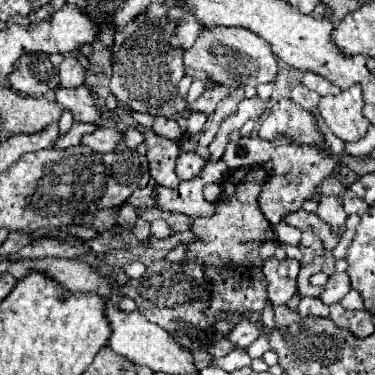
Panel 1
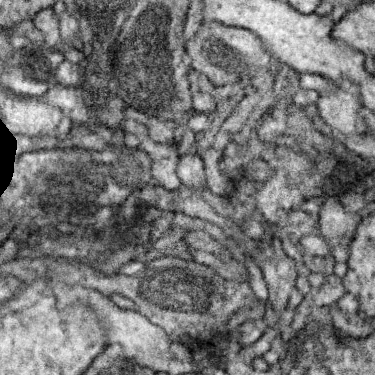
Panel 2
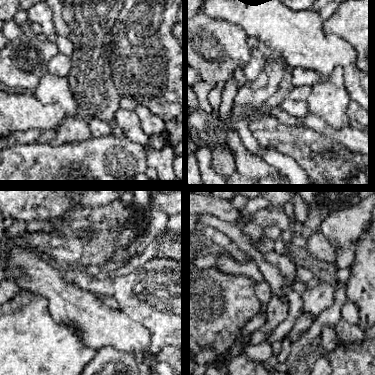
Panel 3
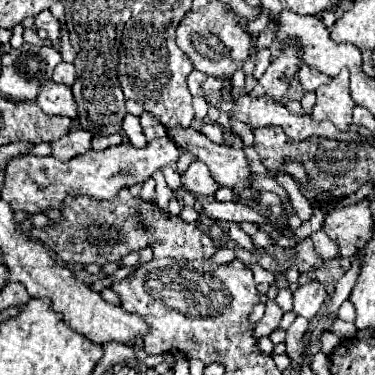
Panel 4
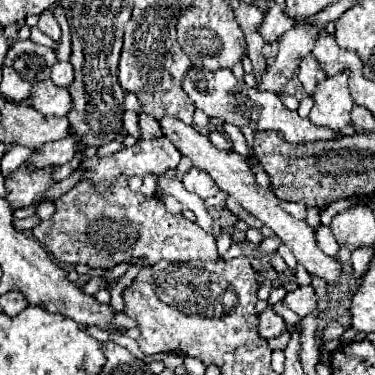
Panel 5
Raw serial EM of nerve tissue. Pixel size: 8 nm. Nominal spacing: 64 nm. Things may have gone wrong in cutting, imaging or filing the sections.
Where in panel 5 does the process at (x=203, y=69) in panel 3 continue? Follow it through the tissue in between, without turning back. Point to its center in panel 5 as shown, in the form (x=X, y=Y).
(x=208, y=31)

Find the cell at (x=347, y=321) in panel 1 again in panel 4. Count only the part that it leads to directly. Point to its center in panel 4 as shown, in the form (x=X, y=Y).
(x=345, y=330)

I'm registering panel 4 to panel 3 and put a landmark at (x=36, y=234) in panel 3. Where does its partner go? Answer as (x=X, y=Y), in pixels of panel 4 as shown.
(x=43, y=231)

